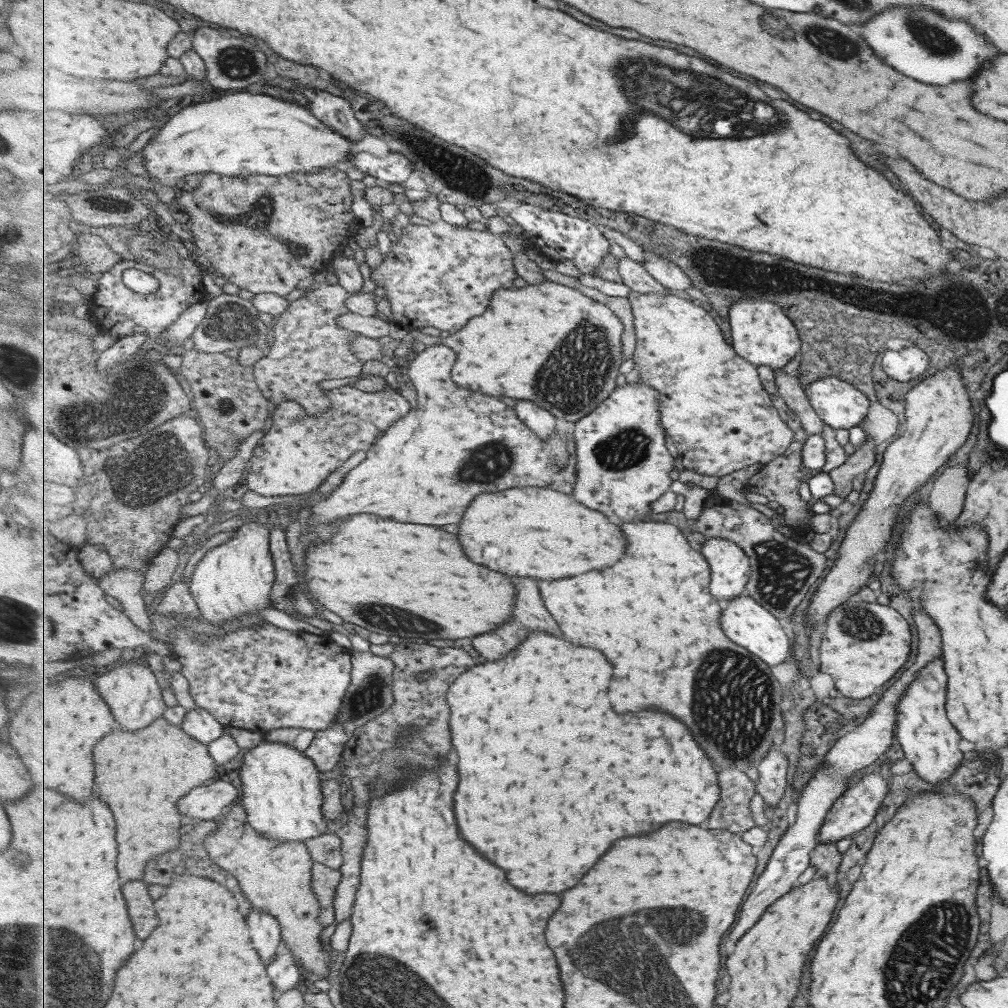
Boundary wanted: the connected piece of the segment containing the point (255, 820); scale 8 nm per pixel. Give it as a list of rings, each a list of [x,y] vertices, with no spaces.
[[[264,739],[255,748],[247,749],[239,770],[239,780],[243,792],[242,804],[248,812],[248,821],[253,828],[267,838],[281,841],[303,841],[332,831],[325,820],[324,781],[319,779],[319,770],[316,761],[309,758],[305,752],[293,748],[293,744],[281,744]]]

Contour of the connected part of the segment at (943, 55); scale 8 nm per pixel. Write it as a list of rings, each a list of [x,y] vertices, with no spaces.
[[[893,6],[891,10],[873,14],[863,24],[851,24],[851,28],[857,28],[857,32],[865,36],[865,44],[873,56],[893,70],[931,86],[973,80],[973,76],[977,76],[977,66],[985,68],[985,64],[999,56],[999,52],[965,20],[947,20],[923,6],[911,6],[909,10],[905,6]]]

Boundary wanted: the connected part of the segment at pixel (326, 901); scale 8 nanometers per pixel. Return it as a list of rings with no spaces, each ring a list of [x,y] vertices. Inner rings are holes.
[[[314,863],[312,886],[321,901],[320,922],[324,926],[336,922],[335,899],[341,881],[341,870],[334,870],[325,864]]]

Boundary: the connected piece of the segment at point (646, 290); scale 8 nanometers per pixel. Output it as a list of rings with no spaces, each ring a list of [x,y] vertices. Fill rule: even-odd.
[[[627,256],[619,258],[619,272],[623,283],[632,290],[644,294],[670,294],[672,290],[661,284],[641,263]]]

